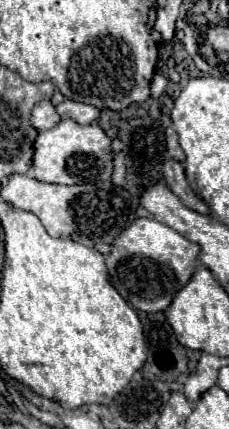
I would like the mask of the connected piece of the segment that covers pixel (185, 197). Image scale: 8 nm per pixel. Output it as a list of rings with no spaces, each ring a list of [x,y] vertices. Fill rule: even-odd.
[[[166,159],[164,165],[162,165],[162,175],[166,179],[166,185],[172,189],[174,195],[178,195],[178,199],[198,213],[208,213],[210,209],[194,195],[194,191],[190,189],[186,177],[184,177],[184,167],[180,161],[174,161],[174,159]],[[194,195],[194,197],[192,197]]]

